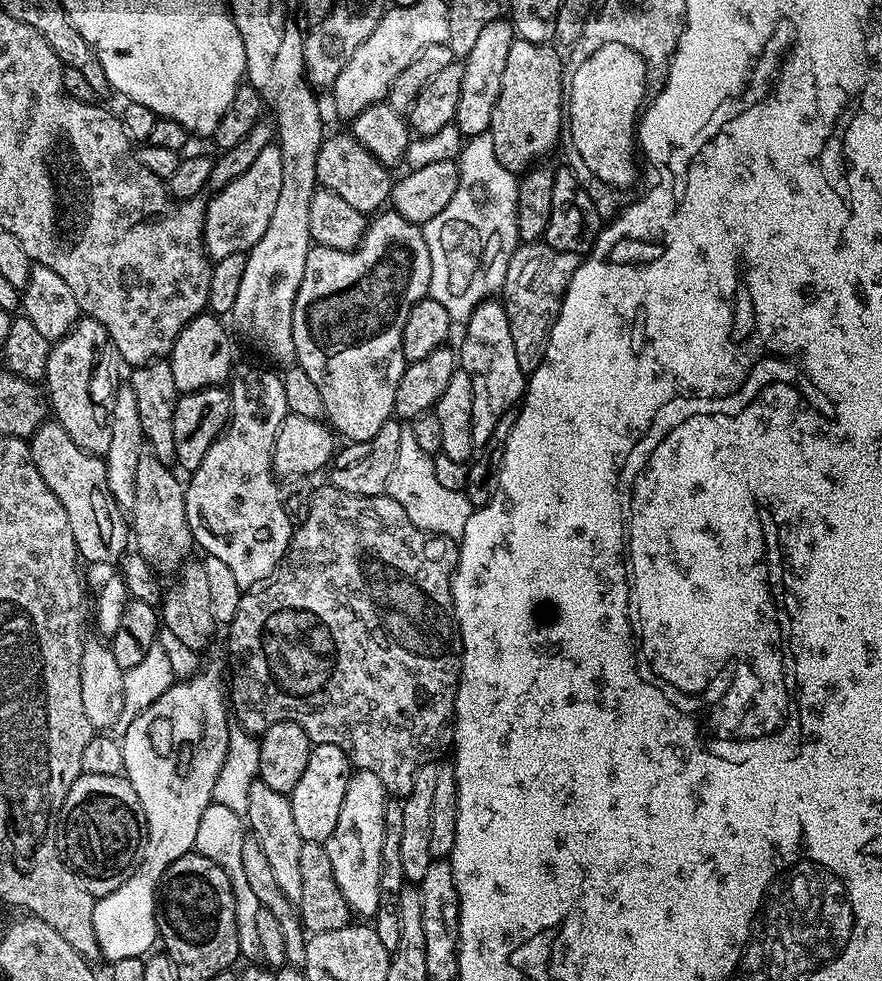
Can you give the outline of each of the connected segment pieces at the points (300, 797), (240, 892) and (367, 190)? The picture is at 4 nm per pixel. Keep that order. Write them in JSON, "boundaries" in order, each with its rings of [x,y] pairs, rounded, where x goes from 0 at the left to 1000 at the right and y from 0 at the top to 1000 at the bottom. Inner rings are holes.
{"boundaries":[[[[359,758],[351,769],[351,777],[347,777],[347,785],[342,785],[342,793],[338,793],[338,801],[329,809],[334,841],[345,858],[367,860],[379,850],[379,842],[383,842],[383,830],[388,827],[388,813],[392,813],[395,794],[400,789],[400,782],[395,771],[383,760]]],[[[244,818],[237,820],[229,830],[229,838],[224,838],[224,850],[222,851],[221,867],[228,869],[238,879],[243,879],[261,895],[261,903],[265,911],[265,932],[270,944],[270,964],[273,976],[281,981],[300,973],[302,958],[297,953],[297,927],[288,907],[283,907],[283,899],[279,896],[279,887],[274,887],[274,858],[279,851],[278,837],[265,826]]],[[[398,137],[373,138],[361,153],[359,189],[368,196],[383,198],[401,214],[414,218],[430,217],[443,205],[447,179],[440,175],[443,175],[441,168],[429,165]]]]}

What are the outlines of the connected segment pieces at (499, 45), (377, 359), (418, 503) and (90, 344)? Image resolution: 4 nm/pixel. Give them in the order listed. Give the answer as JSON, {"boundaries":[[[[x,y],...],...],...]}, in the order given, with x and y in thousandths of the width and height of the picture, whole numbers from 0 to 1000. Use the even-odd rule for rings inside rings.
{"boundaries":[[[[579,19],[561,20],[546,31],[537,51],[533,51],[533,55],[525,58],[524,97],[519,100],[515,123],[515,130],[523,135],[523,140],[541,139],[553,134],[556,120],[560,120],[565,96],[569,92],[569,75],[574,75],[574,59],[578,56],[578,47],[586,39]]],[[[443,214],[418,223],[408,252],[400,257],[362,251],[350,253],[331,325],[336,371],[361,393],[371,431],[387,445],[390,443],[391,450],[424,446],[435,431],[446,427],[447,402],[460,374],[456,336],[467,313],[486,301],[488,285],[488,255],[483,255],[480,231]]],[[[465,434],[455,435],[451,467],[447,471],[447,483],[442,483],[442,491],[438,502],[439,505],[447,508],[447,512],[451,512],[451,516],[456,516],[456,520],[460,520],[460,528],[465,528],[465,532],[469,532],[469,536],[474,536],[481,542],[490,542],[494,546],[509,548],[525,546],[528,540],[528,532],[537,521],[535,513],[532,512],[526,502],[506,499],[497,492],[497,486],[492,484],[492,468],[486,462],[478,459],[478,455],[474,455],[474,451],[469,446],[469,438]]],[[[92,321],[91,327],[77,337],[76,343],[59,351],[57,365],[52,369],[49,390],[52,392],[52,407],[57,413],[58,423],[62,431],[71,434],[79,448],[103,465],[116,467],[125,459],[125,446],[129,442],[127,437],[129,406],[134,394],[132,378],[135,375],[138,375],[138,368],[120,332],[116,332],[116,328],[111,328],[105,322],[96,321]]]]}

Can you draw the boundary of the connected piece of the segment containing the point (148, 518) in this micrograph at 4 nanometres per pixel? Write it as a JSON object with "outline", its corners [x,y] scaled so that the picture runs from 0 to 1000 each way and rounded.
{"outline":[[[170,459],[156,467],[156,480],[152,483],[152,516],[147,519],[147,542],[152,547],[153,562],[161,564],[178,584],[198,584],[219,566],[220,551],[218,541],[211,528],[210,494],[204,493],[202,486],[195,482],[196,478],[179,468]]]}

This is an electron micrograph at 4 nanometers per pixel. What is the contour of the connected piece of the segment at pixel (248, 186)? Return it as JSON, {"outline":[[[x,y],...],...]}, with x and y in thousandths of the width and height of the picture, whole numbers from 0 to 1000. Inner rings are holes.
{"outline":[[[305,149],[288,161],[288,169],[283,169],[266,180],[245,201],[234,208],[231,218],[231,252],[241,266],[256,263],[259,259],[280,258],[302,239],[302,230],[306,230],[306,218],[311,218],[311,210],[315,210],[315,198],[320,198],[320,157],[316,150]]]}

